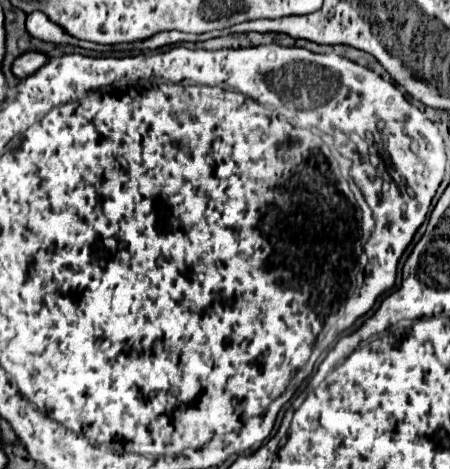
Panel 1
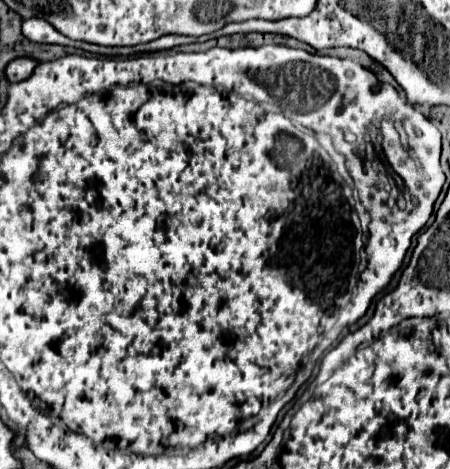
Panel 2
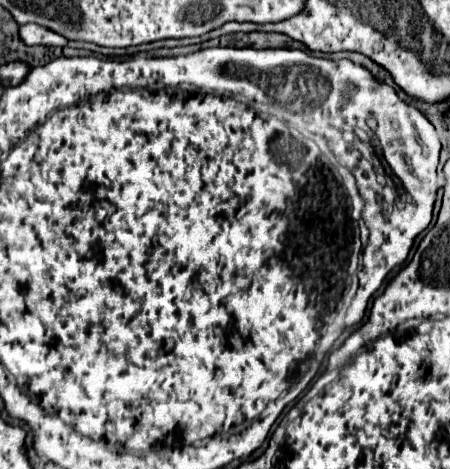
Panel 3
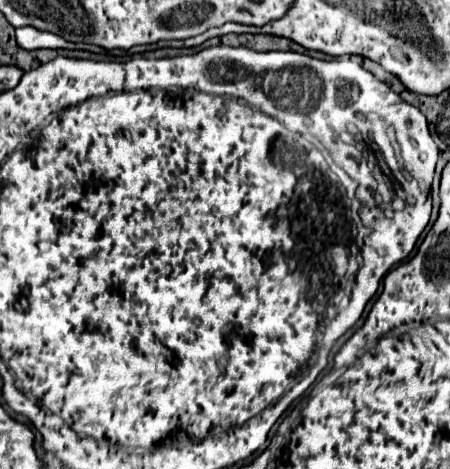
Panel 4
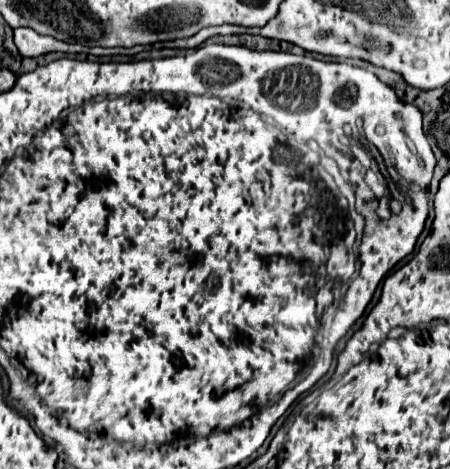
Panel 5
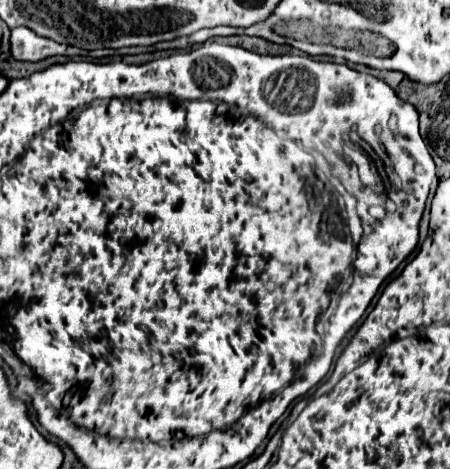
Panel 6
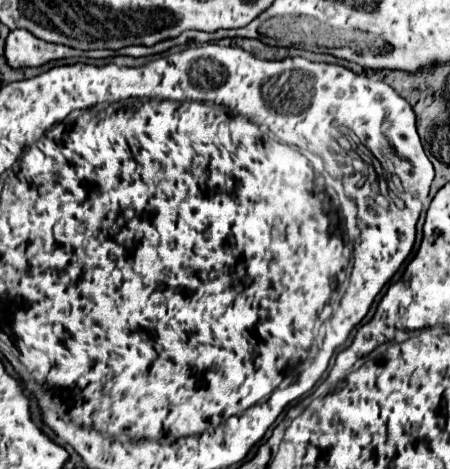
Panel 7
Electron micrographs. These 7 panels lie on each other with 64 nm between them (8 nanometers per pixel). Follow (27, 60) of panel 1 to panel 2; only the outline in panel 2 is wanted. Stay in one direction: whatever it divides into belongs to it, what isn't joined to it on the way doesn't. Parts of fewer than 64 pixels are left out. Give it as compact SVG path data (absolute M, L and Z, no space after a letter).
M32 58L12 60L12 64L8 64L8 68L6 68L6 78L8 78L10 84L22 82L22 80L26 80L32 74L34 68L36 68L36 62Z

